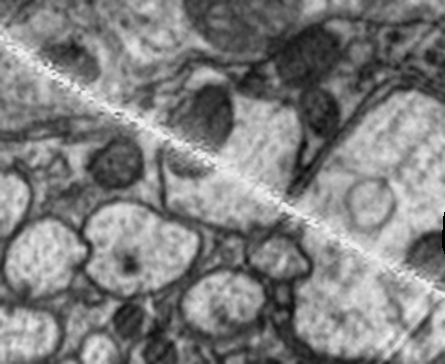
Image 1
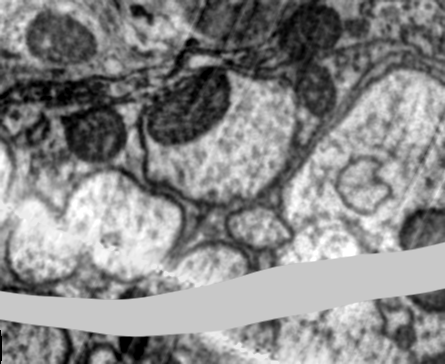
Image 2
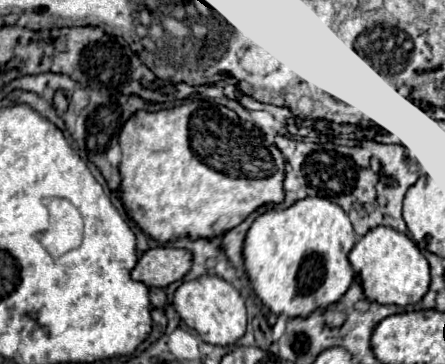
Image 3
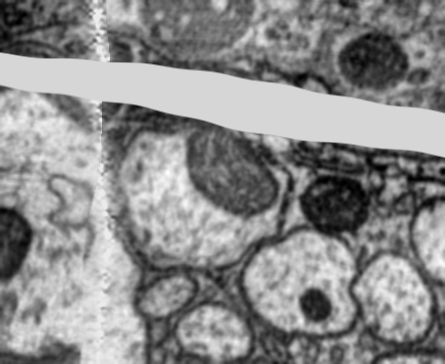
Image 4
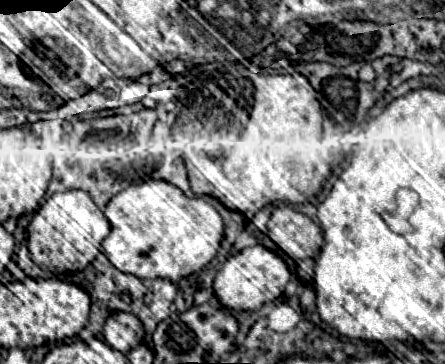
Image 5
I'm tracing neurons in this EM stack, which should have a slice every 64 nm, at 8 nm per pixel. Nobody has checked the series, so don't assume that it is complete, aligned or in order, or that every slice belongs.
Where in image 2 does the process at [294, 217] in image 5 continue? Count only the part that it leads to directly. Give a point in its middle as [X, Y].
[260, 227]

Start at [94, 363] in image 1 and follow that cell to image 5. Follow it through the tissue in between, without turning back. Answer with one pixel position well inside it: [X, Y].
[123, 331]

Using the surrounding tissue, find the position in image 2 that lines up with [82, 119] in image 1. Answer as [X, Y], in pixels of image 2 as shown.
[62, 86]

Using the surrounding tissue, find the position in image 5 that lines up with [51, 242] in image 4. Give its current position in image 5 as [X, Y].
[417, 255]

